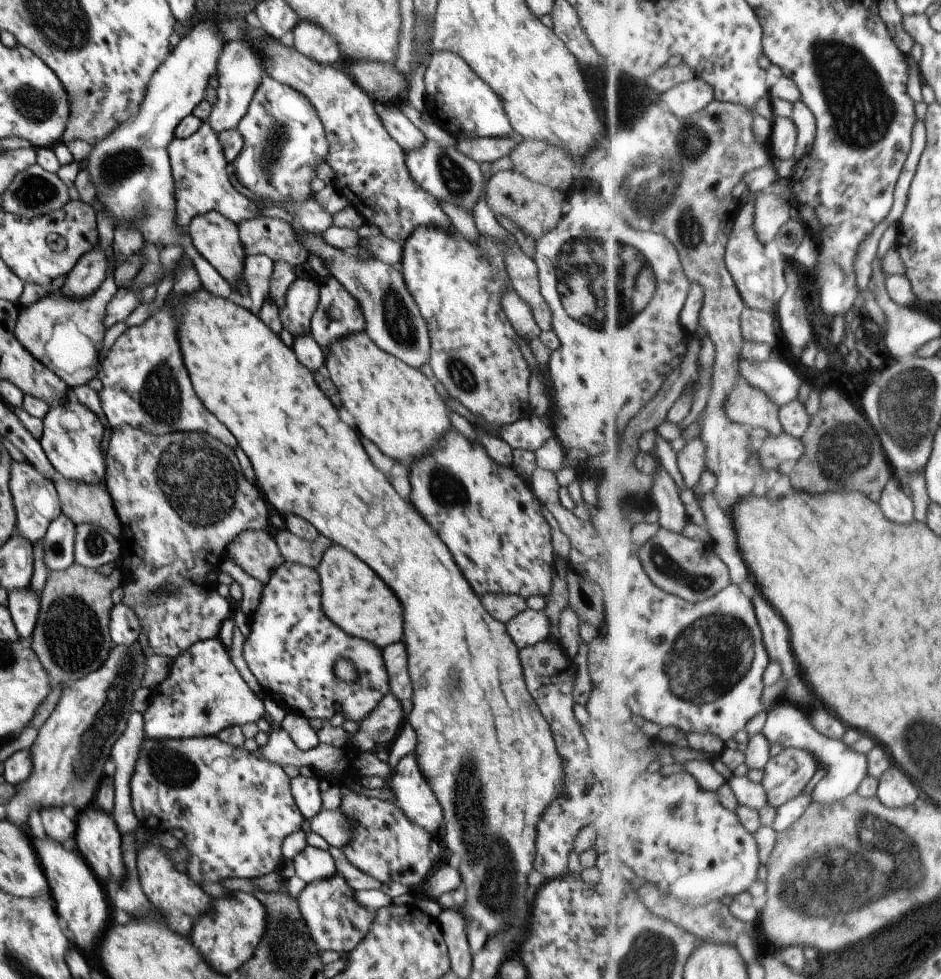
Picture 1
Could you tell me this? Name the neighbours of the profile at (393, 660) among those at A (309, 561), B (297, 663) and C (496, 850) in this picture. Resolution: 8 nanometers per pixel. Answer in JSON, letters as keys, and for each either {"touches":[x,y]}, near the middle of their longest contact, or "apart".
{"A":"apart","B":{"touches":[385,671]},"C":{"touches":[408,677]}}

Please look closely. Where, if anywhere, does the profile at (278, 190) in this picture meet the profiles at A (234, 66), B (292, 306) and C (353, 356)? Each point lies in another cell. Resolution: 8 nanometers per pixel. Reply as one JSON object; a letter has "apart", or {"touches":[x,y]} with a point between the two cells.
{"A":{"touches":[249,102]},"B":"apart","C":"apart"}

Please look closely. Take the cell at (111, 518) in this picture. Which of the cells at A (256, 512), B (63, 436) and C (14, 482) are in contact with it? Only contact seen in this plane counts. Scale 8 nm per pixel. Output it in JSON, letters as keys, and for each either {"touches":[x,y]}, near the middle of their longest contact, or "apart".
{"A":{"touches":[115,512]},"B":{"touches":[76,480]},"C":{"touches":[57,496]}}

